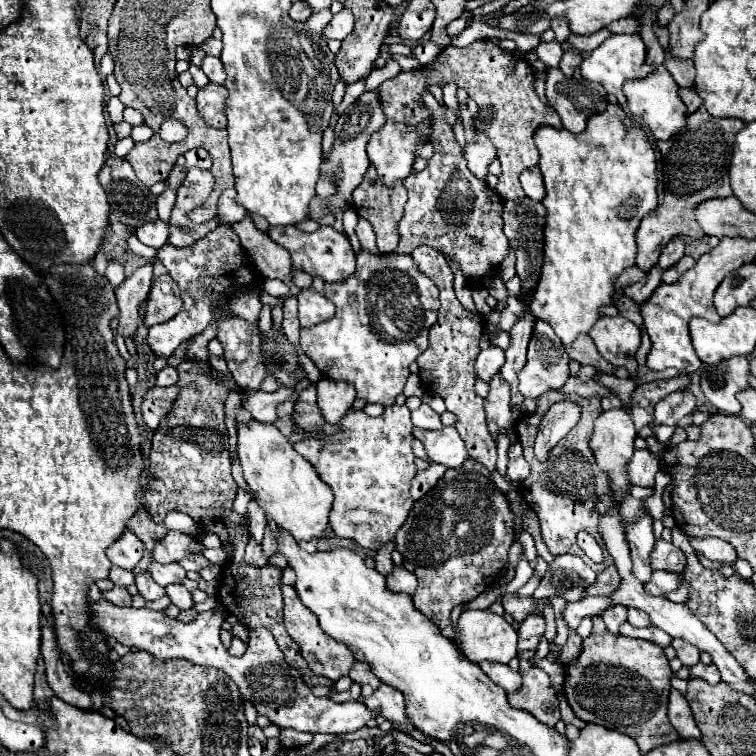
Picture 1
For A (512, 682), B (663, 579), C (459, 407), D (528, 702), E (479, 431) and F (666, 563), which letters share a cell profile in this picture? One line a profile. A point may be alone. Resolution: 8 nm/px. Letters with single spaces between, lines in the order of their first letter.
A
B
C E
D
F

